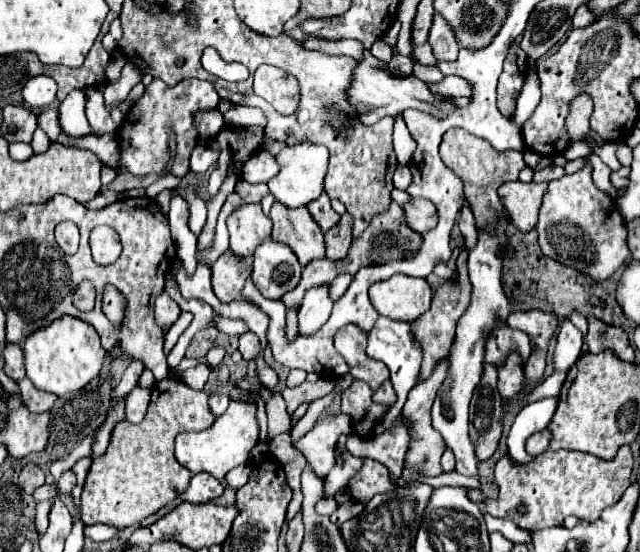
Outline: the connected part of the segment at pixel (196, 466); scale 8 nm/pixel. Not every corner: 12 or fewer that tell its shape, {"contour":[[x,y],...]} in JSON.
{"contour":[[231,401],[202,433],[176,437],[192,475],[224,475],[258,441],[254,401]]}

